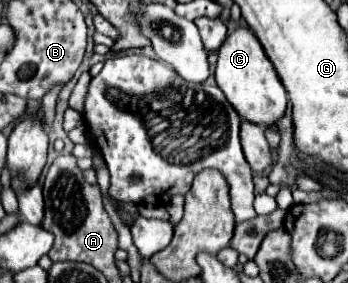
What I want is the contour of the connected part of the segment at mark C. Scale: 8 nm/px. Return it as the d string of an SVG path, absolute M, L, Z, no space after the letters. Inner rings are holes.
M238 25L220 45L216 63L216 83L224 91L226 99L234 105L238 115L246 121L270 125L276 123L276 119L282 117L286 111L286 89L282 87L282 81L278 81L274 65L270 63L270 59L266 59L262 43L258 43L258 37L246 25Z

